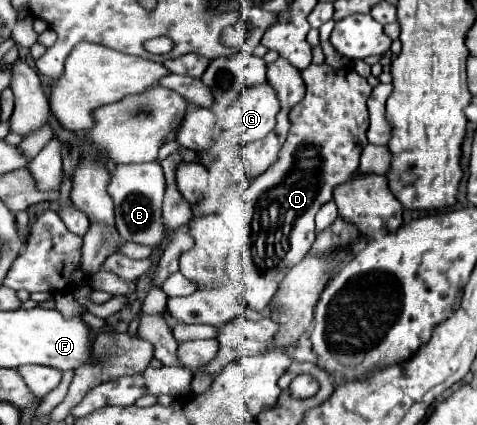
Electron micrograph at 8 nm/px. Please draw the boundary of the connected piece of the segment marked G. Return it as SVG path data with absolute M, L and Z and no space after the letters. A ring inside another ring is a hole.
M263 82L263 86L253 86L249 90L245 90L245 94L241 94L241 98L237 98L237 102L233 102L233 106L229 106L223 114L223 118L219 120L217 128L219 128L219 136L217 136L217 144L215 148L211 148L211 156L215 156L219 150L227 148L227 146L237 146L241 142L255 142L255 140L263 140L275 126L275 116L279 114L281 104L277 94L273 92L273 86L269 86L267 82Z

